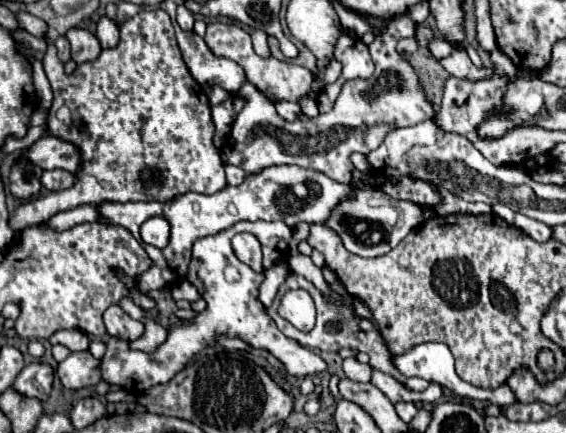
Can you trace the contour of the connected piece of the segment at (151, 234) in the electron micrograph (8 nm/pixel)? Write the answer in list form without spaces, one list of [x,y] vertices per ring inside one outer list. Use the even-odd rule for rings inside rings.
[[[149,218],[140,228],[141,239],[146,244],[151,244],[157,248],[165,248],[167,246],[169,232],[169,223],[163,222],[163,218]]]

